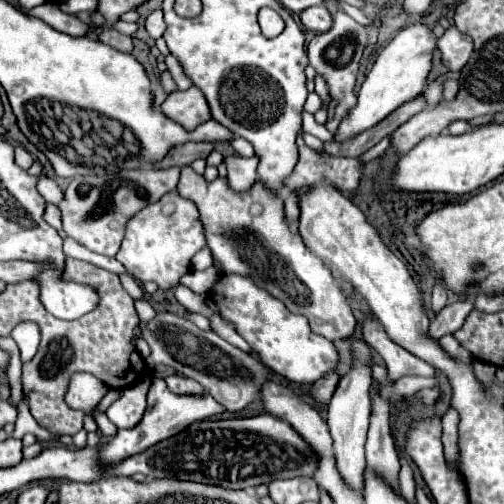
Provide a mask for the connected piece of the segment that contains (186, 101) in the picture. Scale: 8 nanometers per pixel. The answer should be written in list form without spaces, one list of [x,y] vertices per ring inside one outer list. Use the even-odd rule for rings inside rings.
[[[195,86],[185,92],[171,92],[159,110],[185,130],[195,130],[195,126],[211,118],[209,106]]]

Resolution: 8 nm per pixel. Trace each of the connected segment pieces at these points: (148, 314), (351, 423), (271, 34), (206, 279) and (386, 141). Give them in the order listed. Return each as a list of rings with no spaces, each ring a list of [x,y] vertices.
[[[147,300],[145,302],[137,302],[135,308],[137,308],[137,314],[139,314],[141,322],[149,322],[149,320],[155,318],[155,310],[151,308],[151,304]]]
[[[351,338],[351,350],[355,356],[355,366],[339,380],[337,390],[327,406],[329,414],[327,414],[327,424],[331,430],[331,438],[333,438],[333,456],[337,462],[337,470],[343,478],[343,482],[351,488],[363,494],[365,490],[365,480],[363,480],[363,472],[365,472],[365,436],[367,436],[367,428],[369,428],[369,418],[371,418],[371,368],[369,368],[369,356],[371,350],[365,342],[357,342]]]
[[[263,8],[259,12],[259,26],[261,26],[261,32],[265,38],[275,38],[283,30],[283,20],[275,10]]]
[[[211,266],[211,268],[207,268],[207,270],[203,270],[203,272],[197,272],[197,270],[187,272],[187,274],[179,280],[179,284],[191,288],[191,290],[197,292],[197,294],[207,294],[207,292],[211,292],[211,288],[213,288],[221,278],[223,278],[223,272],[217,270],[215,266]]]
[[[391,135],[383,138],[383,140],[375,145],[373,148],[369,149],[367,152],[364,152],[360,156],[360,160],[363,163],[368,163],[369,161],[382,156],[386,152],[387,148],[390,146],[390,139]]]

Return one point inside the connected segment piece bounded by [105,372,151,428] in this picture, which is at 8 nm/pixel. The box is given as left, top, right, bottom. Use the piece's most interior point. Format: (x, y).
(125, 412)

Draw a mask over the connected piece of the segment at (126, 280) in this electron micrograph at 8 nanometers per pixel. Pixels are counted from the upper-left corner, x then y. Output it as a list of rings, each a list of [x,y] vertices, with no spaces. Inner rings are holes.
[[[121,274],[121,284],[133,300],[143,300],[143,288],[135,278],[131,278],[131,274]]]

